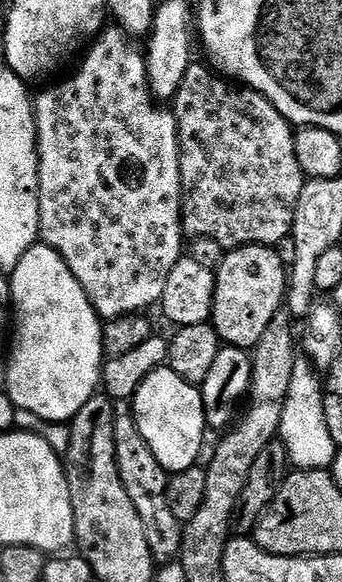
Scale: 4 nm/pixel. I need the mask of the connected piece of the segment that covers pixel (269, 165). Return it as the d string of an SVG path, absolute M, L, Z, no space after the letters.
M198 60L191 61L190 67L184 72L179 88L172 95L172 113L178 122L178 171L182 177L182 232L183 235L194 238L211 238L222 248L237 248L240 246L272 246L278 242L284 243L291 237L291 226L294 220L294 210L303 192L304 175L300 168L300 160L296 160L296 144L294 143L295 127L286 121L286 117L274 107L260 92L252 87L239 84L221 73L215 72L209 65L201 66Z

